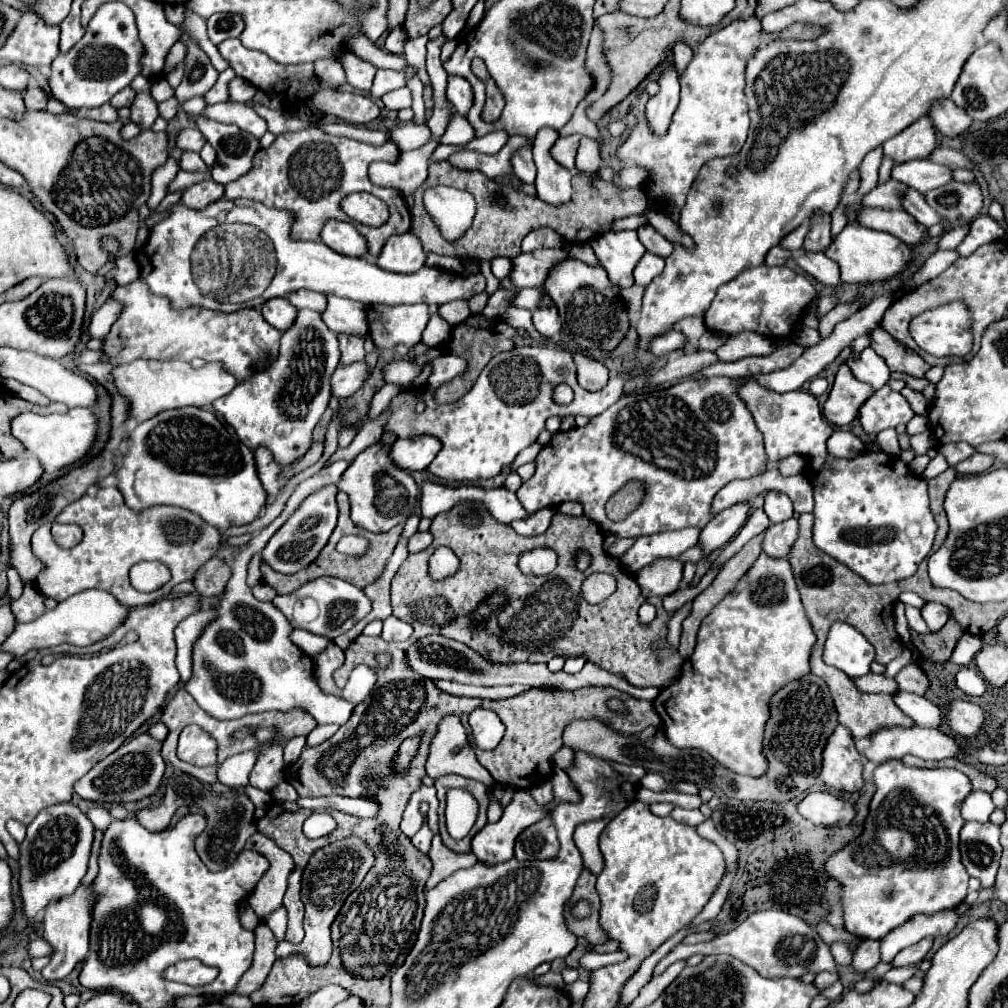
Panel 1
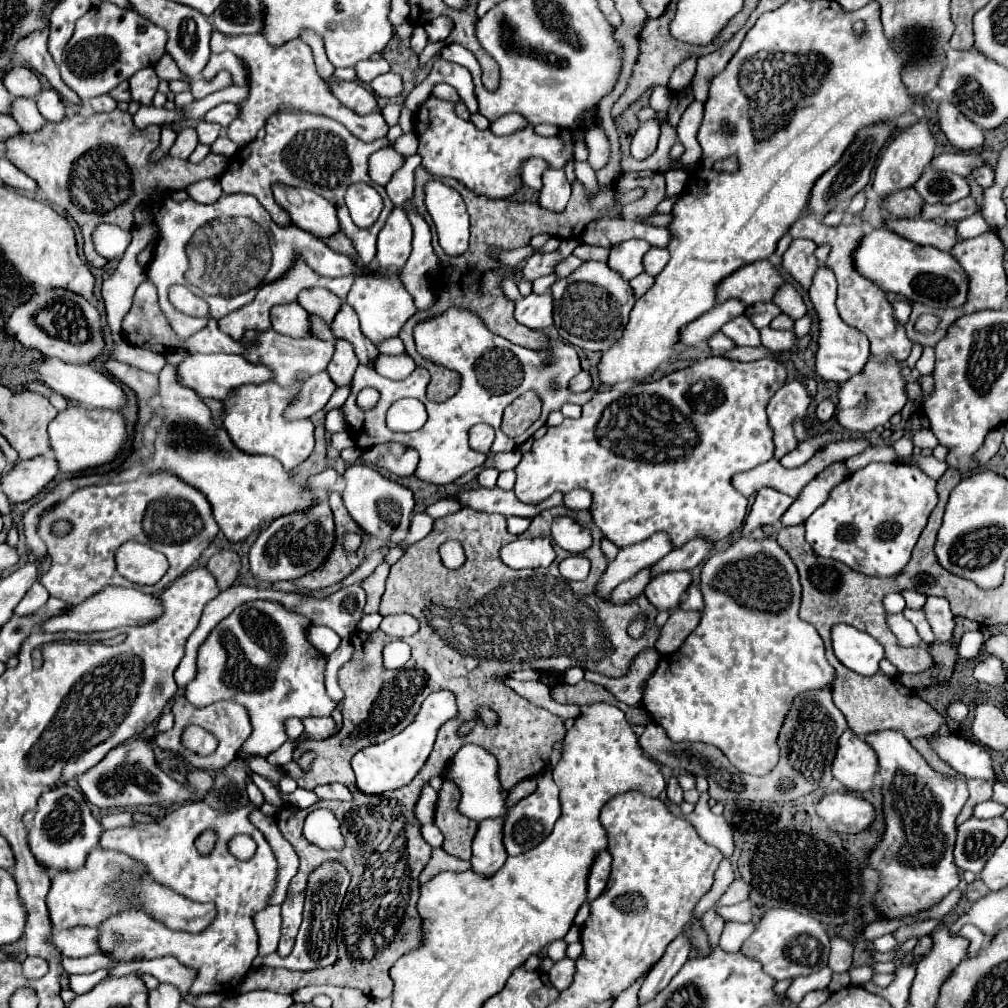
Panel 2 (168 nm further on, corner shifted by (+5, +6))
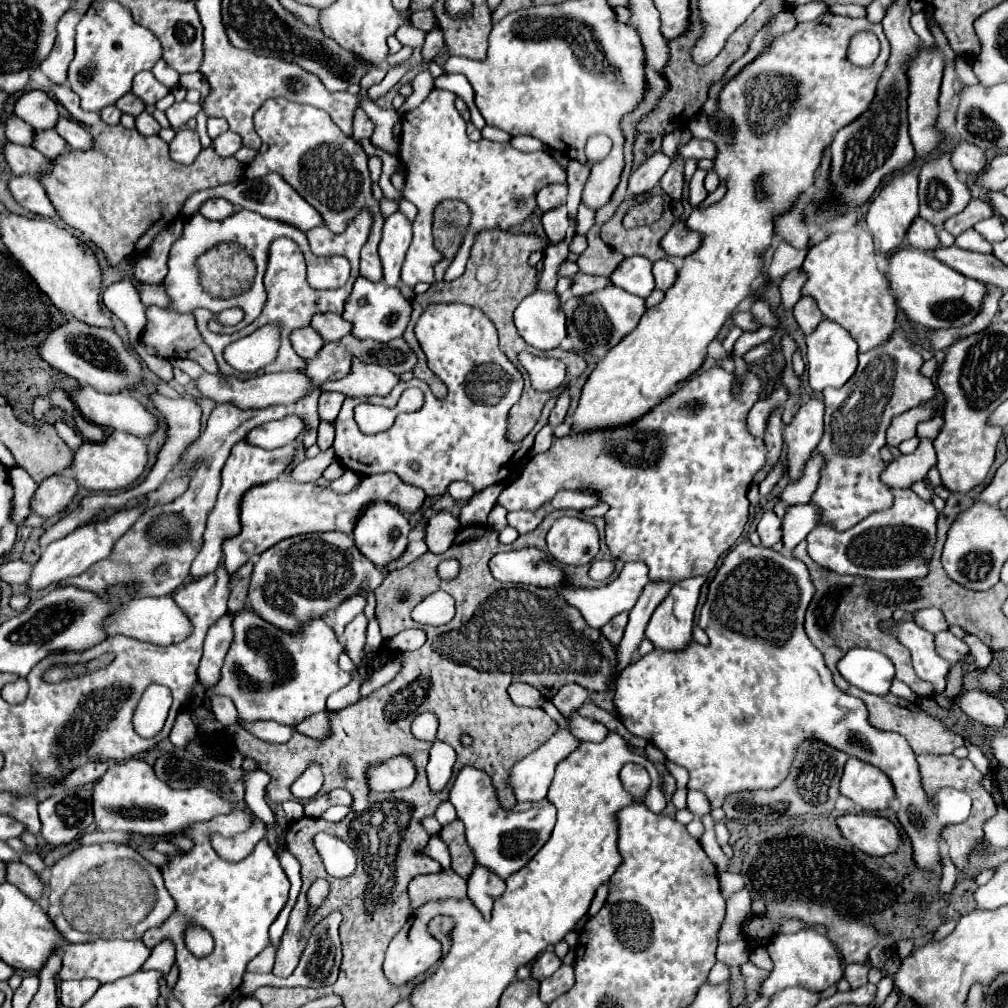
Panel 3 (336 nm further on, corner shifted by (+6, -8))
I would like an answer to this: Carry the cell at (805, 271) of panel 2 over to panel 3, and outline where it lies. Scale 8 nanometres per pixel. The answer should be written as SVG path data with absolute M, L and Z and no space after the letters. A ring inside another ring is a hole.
M802 295L798 299L798 303L794 305L794 317L798 321L798 325L802 327L802 331L808 335L816 329L816 325L820 323L822 319L822 313L820 309L816 307L816 301L814 299L808 299L808 295Z

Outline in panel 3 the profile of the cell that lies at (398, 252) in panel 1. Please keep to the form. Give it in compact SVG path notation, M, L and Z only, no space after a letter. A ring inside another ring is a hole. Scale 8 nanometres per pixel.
M400 211L392 213L384 223L382 241L378 245L386 285L396 287L400 283L400 269L410 243L412 243L412 223Z

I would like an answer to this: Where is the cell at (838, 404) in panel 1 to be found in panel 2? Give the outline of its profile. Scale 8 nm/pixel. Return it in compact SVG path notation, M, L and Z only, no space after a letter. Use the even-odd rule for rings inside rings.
M825 399L825 401L821 401L821 403L817 405L815 415L817 415L819 421L829 421L829 419L833 417L833 411L835 411L835 403L829 401L829 399Z

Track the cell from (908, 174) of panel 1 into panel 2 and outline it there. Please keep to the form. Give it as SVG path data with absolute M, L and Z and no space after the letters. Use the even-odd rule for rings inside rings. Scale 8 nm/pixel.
M943 151L939 157L933 157L931 163L939 171L953 171L963 177L969 177L973 169L987 165L979 153L949 153L949 151Z

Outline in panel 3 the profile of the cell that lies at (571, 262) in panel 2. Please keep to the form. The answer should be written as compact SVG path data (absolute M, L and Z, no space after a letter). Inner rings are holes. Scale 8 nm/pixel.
M584 273L572 277L572 293L580 293L580 295L588 295L606 285L610 285L610 279L606 277L594 277L594 275L584 275Z

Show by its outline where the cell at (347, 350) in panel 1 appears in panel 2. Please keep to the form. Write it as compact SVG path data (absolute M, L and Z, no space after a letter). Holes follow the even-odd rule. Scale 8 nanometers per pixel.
M337 341L337 351L327 367L331 381L337 387L349 385L353 381L355 369L357 369L357 355L353 353L353 347L347 345L347 341Z

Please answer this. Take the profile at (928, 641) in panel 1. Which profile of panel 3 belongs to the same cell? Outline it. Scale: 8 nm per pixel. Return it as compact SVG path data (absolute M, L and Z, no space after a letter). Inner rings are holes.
M954 663L954 665L950 667L948 683L946 683L946 691L944 691L944 695L946 695L950 701L956 699L956 697L960 695L960 691L962 691L962 675L964 675L962 663Z

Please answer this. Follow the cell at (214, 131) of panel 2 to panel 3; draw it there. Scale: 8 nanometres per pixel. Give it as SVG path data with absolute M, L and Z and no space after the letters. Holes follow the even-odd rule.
M226 131L224 135L218 135L214 141L212 141L212 147L214 151L220 155L220 157L230 157L234 155L240 147L242 147L242 141L236 133L232 131Z

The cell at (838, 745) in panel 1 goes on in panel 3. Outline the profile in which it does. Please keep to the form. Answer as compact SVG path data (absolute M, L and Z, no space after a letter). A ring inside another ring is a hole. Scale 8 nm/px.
M856 757L846 761L842 779L840 779L840 793L852 799L864 811L884 811L888 801L894 797L894 789L890 779L870 763L864 763Z

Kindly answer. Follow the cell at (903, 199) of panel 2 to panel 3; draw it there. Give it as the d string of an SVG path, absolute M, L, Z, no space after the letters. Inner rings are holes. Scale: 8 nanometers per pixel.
M916 217L906 233L906 241L910 247L916 249L924 249L924 251L932 251L936 247L940 247L938 237L936 237L936 227L932 223L928 223L922 217Z

